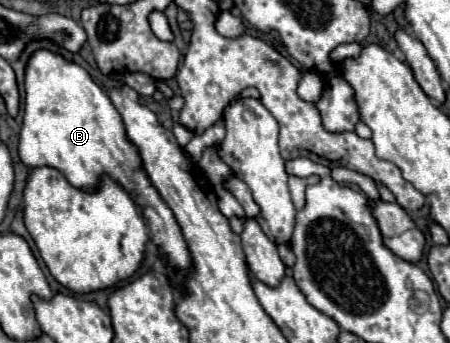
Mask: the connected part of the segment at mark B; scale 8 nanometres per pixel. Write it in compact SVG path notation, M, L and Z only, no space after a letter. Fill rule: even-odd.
M39 49L35 51L25 67L25 115L23 115L23 127L19 135L19 155L21 161L31 169L31 167L55 167L65 177L73 187L91 191L97 187L99 177L105 173L113 177L121 187L125 187L129 193L135 191L135 203L143 209L143 215L149 223L151 229L151 239L157 245L159 253L165 253L169 259L169 267L189 267L191 257L185 245L185 239L179 231L179 225L171 213L171 209L161 201L159 193L155 187L149 183L141 169L141 159L137 155L137 149L127 141L125 137L125 127L121 121L121 115L113 107L111 99L107 93L91 79L91 75L77 63L67 61L61 53L53 53L49 49Z

